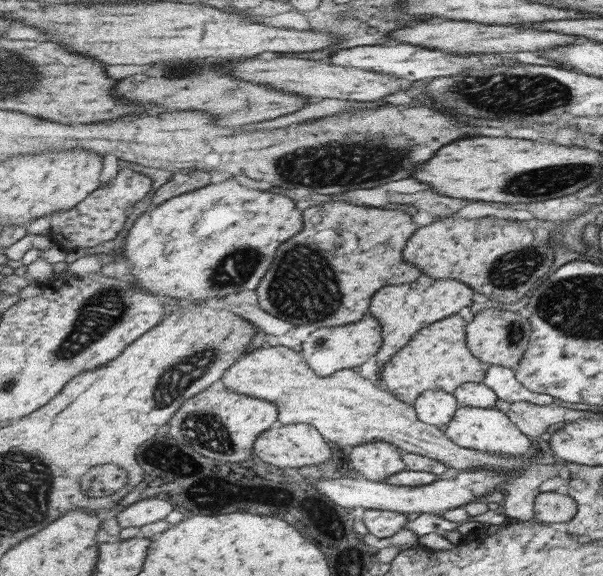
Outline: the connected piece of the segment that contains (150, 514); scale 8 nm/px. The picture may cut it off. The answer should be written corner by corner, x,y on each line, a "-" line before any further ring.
153,497
128,505
116,514
116,519
121,528
140,527
164,520
172,510
174,506
168,500

